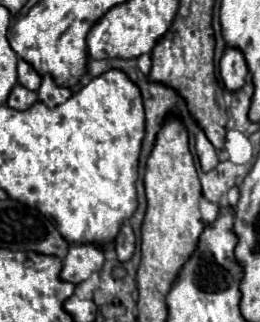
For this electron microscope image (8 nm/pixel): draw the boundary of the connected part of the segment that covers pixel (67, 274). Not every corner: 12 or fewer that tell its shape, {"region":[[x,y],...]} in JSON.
{"region":[[94,243],[70,245],[60,277],[86,281],[104,265]]}

